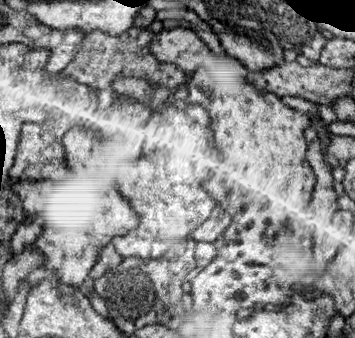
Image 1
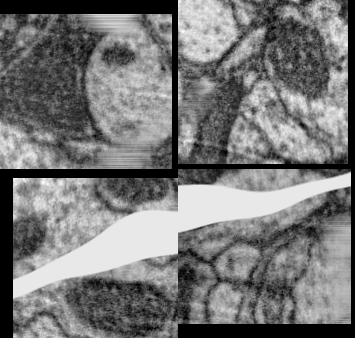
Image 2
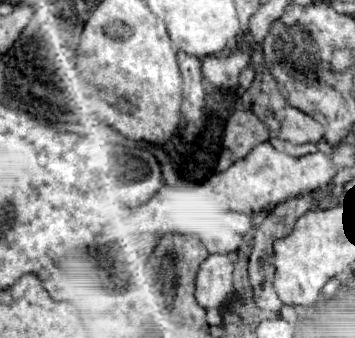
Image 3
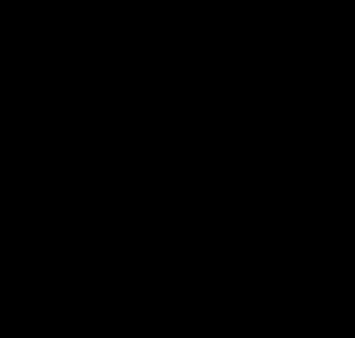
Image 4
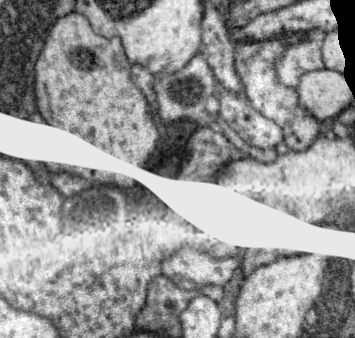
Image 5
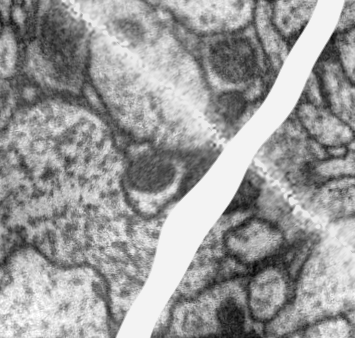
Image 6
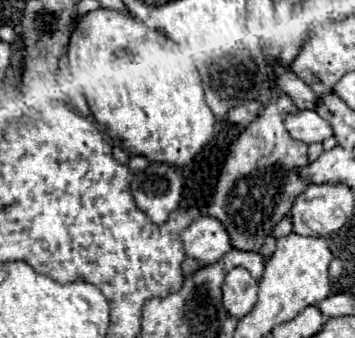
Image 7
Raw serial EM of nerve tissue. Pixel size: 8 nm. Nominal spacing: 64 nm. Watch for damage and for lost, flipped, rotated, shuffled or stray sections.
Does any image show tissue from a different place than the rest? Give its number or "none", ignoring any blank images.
1

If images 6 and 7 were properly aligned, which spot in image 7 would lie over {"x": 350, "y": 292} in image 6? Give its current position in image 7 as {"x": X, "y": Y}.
{"x": 315, "y": 286}

